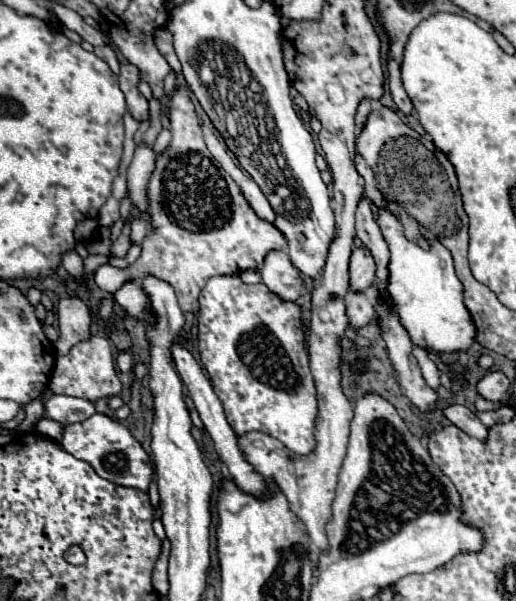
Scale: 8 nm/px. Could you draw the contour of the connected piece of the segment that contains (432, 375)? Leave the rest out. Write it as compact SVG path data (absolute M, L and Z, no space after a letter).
M413 347L413 355L417 357L419 365L421 365L421 371L423 371L423 379L427 381L427 385L431 389L439 389L439 369L437 365L427 357L427 351L421 349L421 347Z

